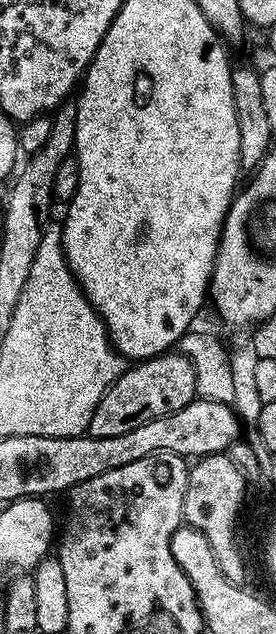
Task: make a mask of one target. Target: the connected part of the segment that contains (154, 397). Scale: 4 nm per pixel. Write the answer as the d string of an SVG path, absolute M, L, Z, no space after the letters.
M177 351L148 357L133 368L124 368L109 391L105 391L101 403L97 403L97 411L93 411L93 419L89 419L87 433L93 437L125 435L125 431L133 431L133 427L141 427L141 423L149 423L149 419L179 411L196 398L196 381L192 361Z

